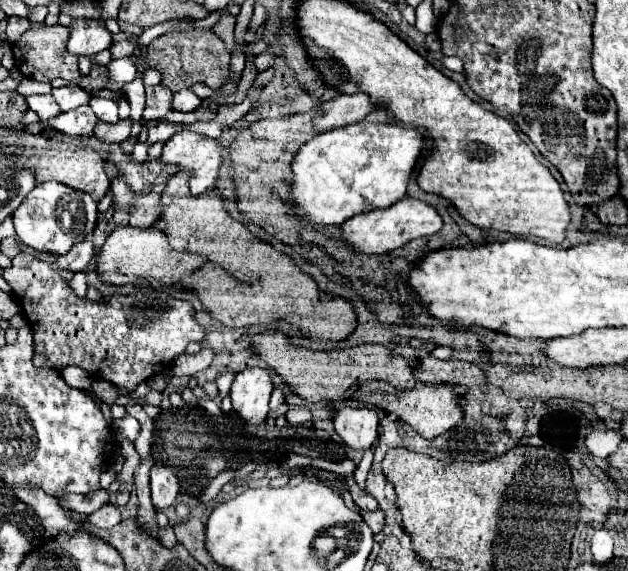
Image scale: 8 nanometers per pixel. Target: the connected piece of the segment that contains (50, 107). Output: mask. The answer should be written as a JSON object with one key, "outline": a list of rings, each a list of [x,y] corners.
{"outline":[[[46,94],[46,96],[28,96],[26,102],[28,102],[28,108],[34,110],[40,116],[40,120],[44,120],[44,122],[50,120],[50,118],[56,118],[62,112],[58,108],[56,100],[52,98],[52,94]]]}

